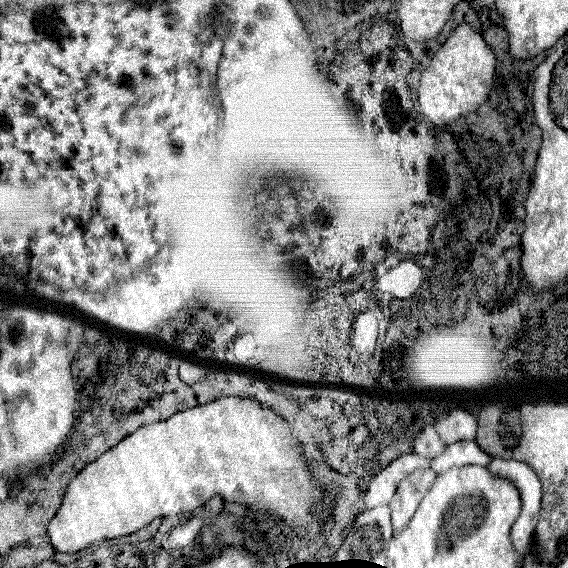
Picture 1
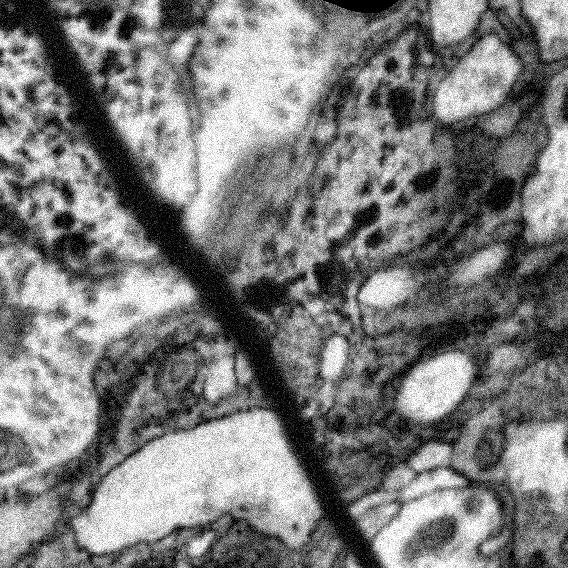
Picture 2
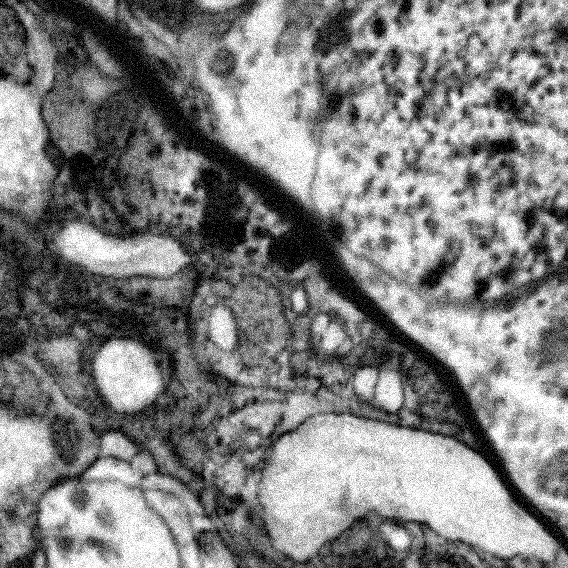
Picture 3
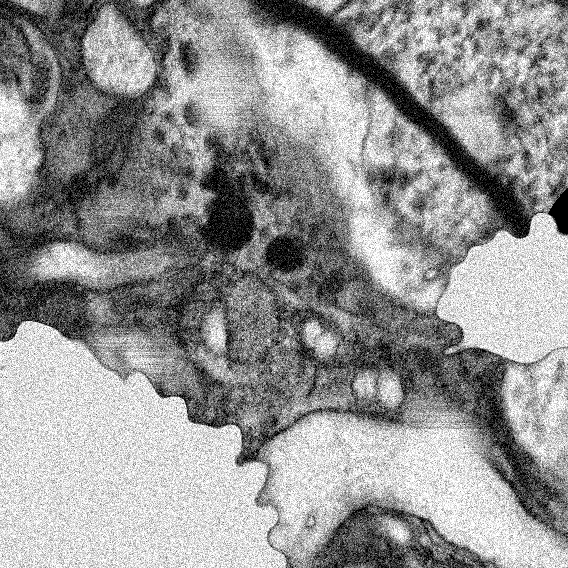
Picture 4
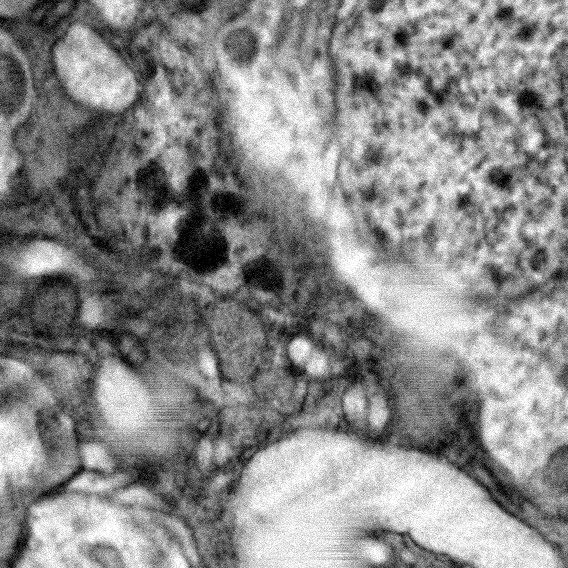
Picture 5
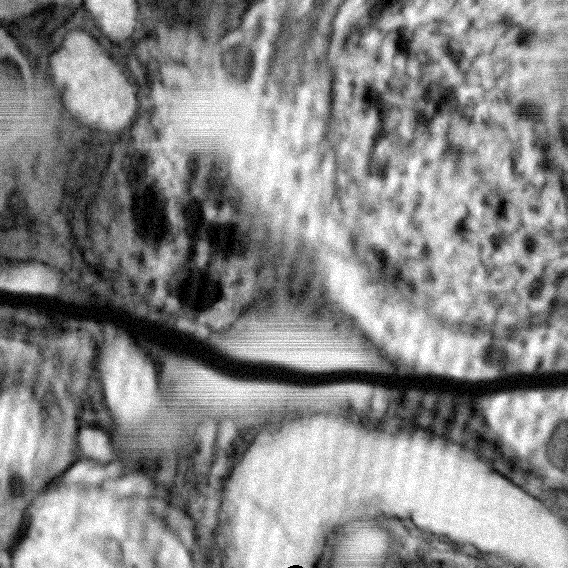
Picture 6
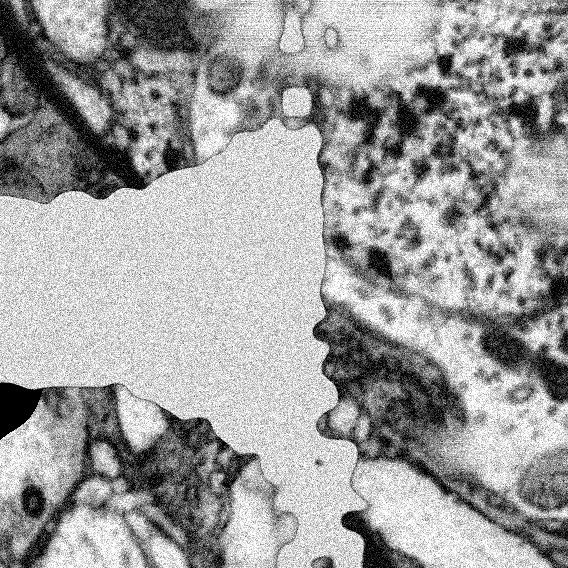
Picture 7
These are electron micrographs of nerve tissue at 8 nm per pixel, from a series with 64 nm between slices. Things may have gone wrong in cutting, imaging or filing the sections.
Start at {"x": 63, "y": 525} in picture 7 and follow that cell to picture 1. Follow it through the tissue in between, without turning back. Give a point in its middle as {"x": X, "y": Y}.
{"x": 459, "y": 546}

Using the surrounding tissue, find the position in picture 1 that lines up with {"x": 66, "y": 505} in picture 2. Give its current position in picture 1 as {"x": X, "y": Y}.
{"x": 33, "y": 508}

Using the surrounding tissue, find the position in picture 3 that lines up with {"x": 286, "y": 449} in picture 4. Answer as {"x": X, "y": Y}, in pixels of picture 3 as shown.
{"x": 291, "y": 449}

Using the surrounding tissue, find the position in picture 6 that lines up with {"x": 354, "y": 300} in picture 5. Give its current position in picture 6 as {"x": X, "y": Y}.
{"x": 351, "y": 321}

